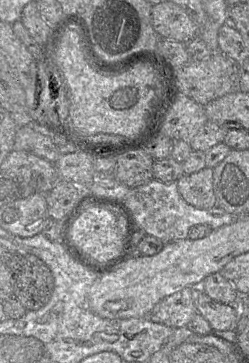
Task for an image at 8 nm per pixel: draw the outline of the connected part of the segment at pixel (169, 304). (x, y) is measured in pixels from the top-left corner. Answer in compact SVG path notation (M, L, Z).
M186 287L165 297L151 311L148 318L173 329L186 327L197 313L195 294L199 287Z

